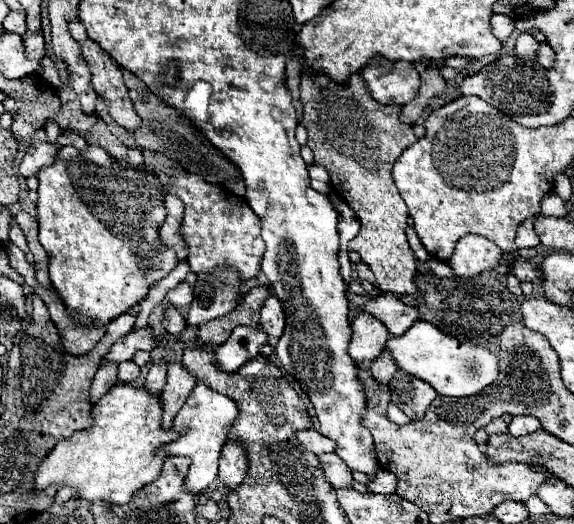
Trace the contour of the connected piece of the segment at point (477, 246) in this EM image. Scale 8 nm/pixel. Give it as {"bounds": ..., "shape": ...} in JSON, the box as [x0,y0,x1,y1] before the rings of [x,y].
{"bounds":[448,234,502,277],"shape":[[[466,234],[458,240],[458,246],[448,260],[448,266],[452,266],[458,276],[472,277],[498,265],[499,254],[501,256],[502,251],[488,238]]]}

